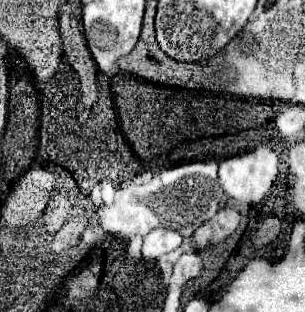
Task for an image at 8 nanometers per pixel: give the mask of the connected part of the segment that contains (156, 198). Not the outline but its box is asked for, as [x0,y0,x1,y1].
[95,160,223,238]

